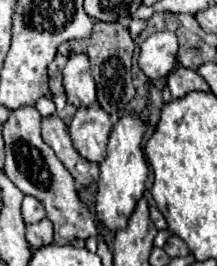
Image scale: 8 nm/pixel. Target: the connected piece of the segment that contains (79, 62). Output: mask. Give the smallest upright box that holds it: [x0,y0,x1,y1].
[62,54,96,108]

